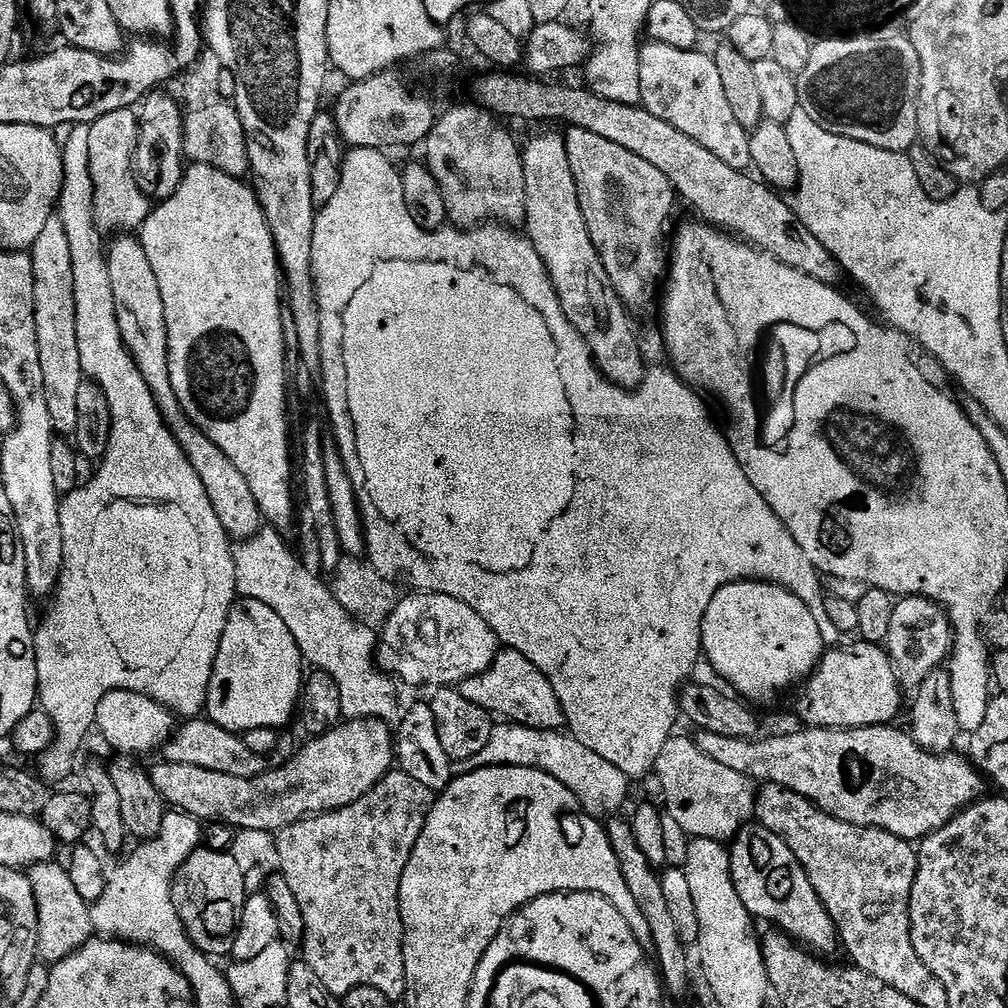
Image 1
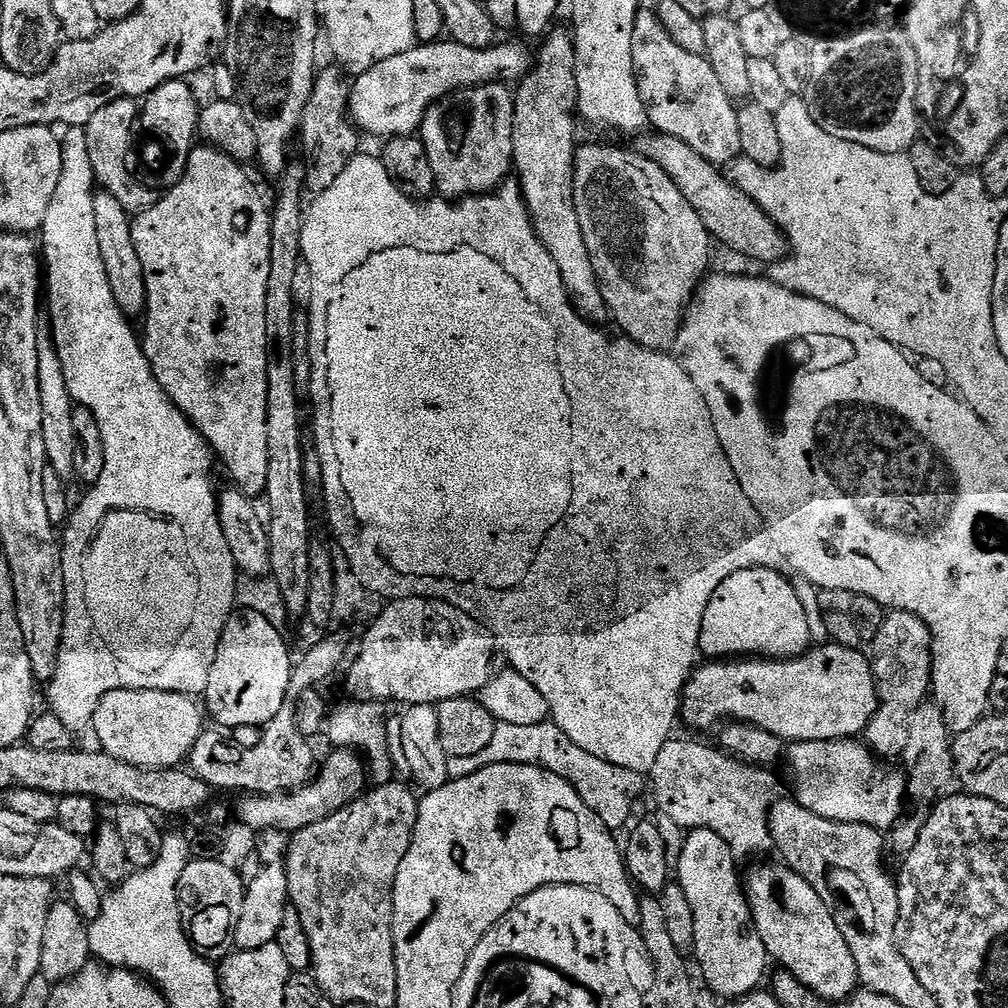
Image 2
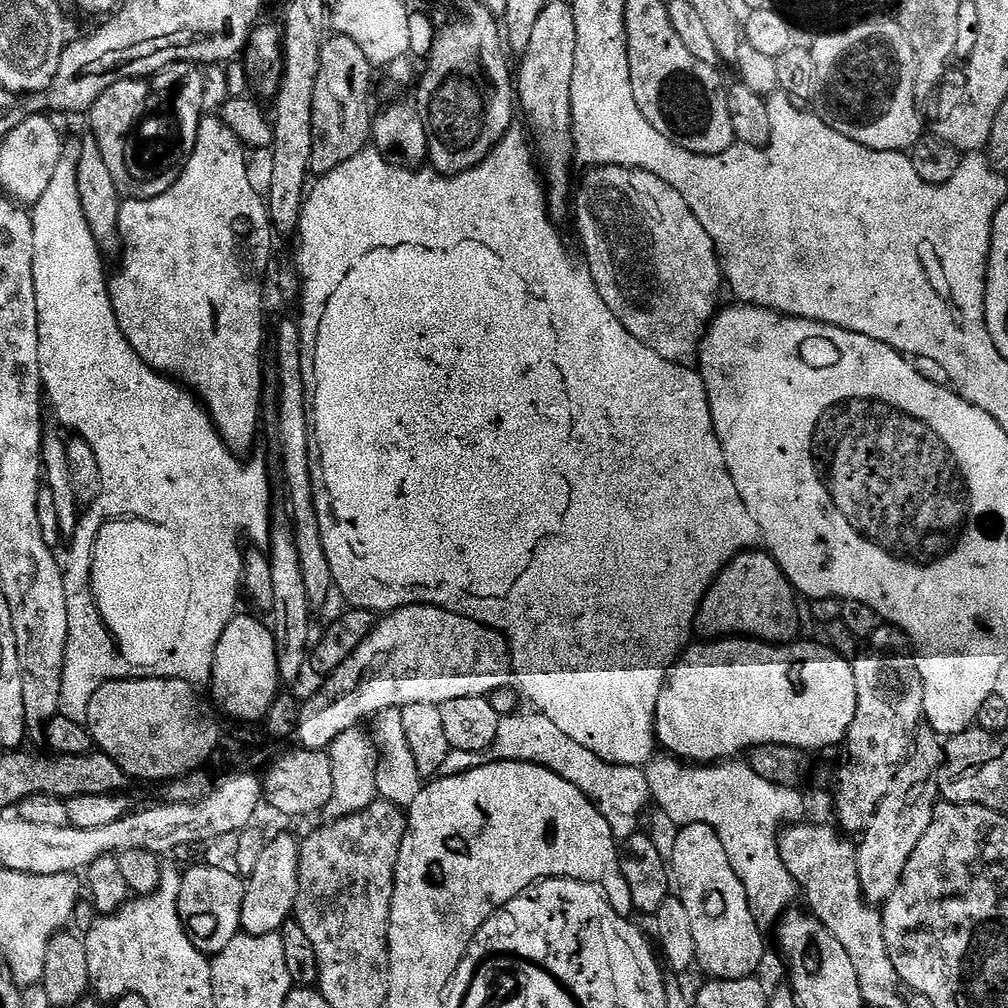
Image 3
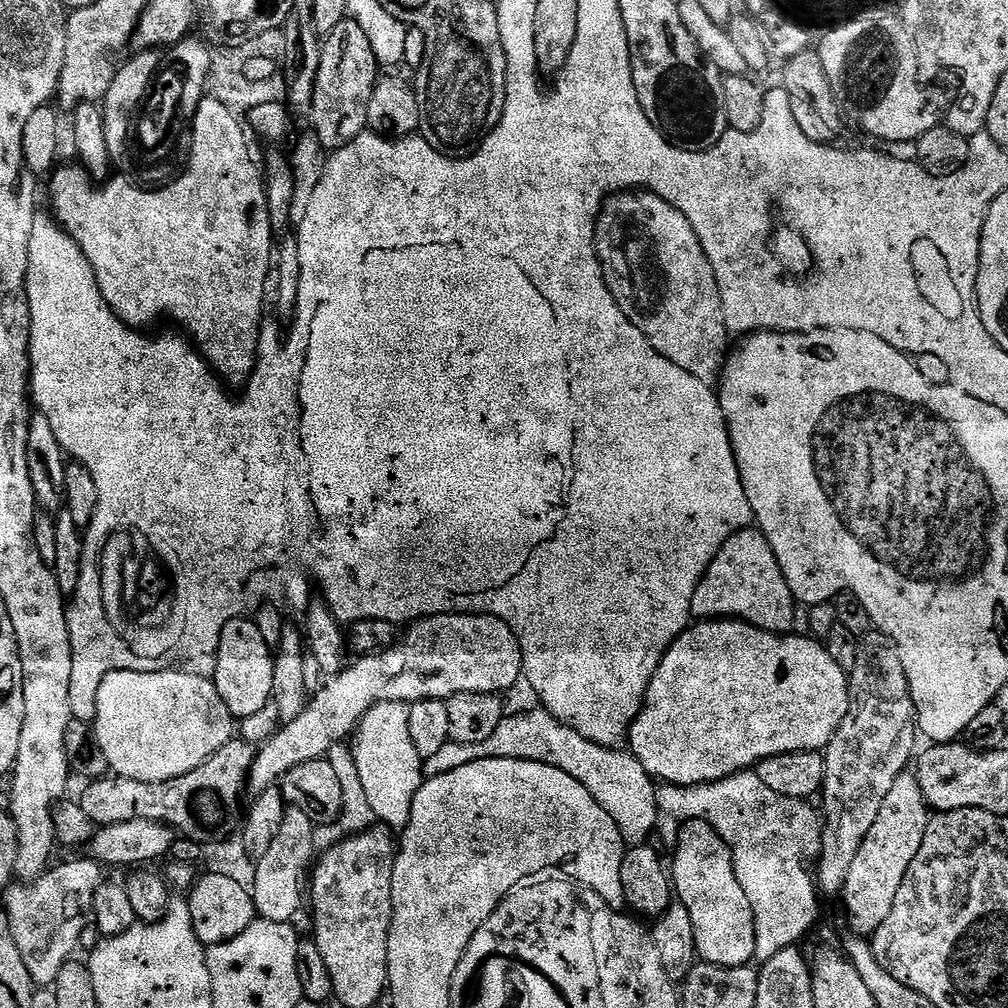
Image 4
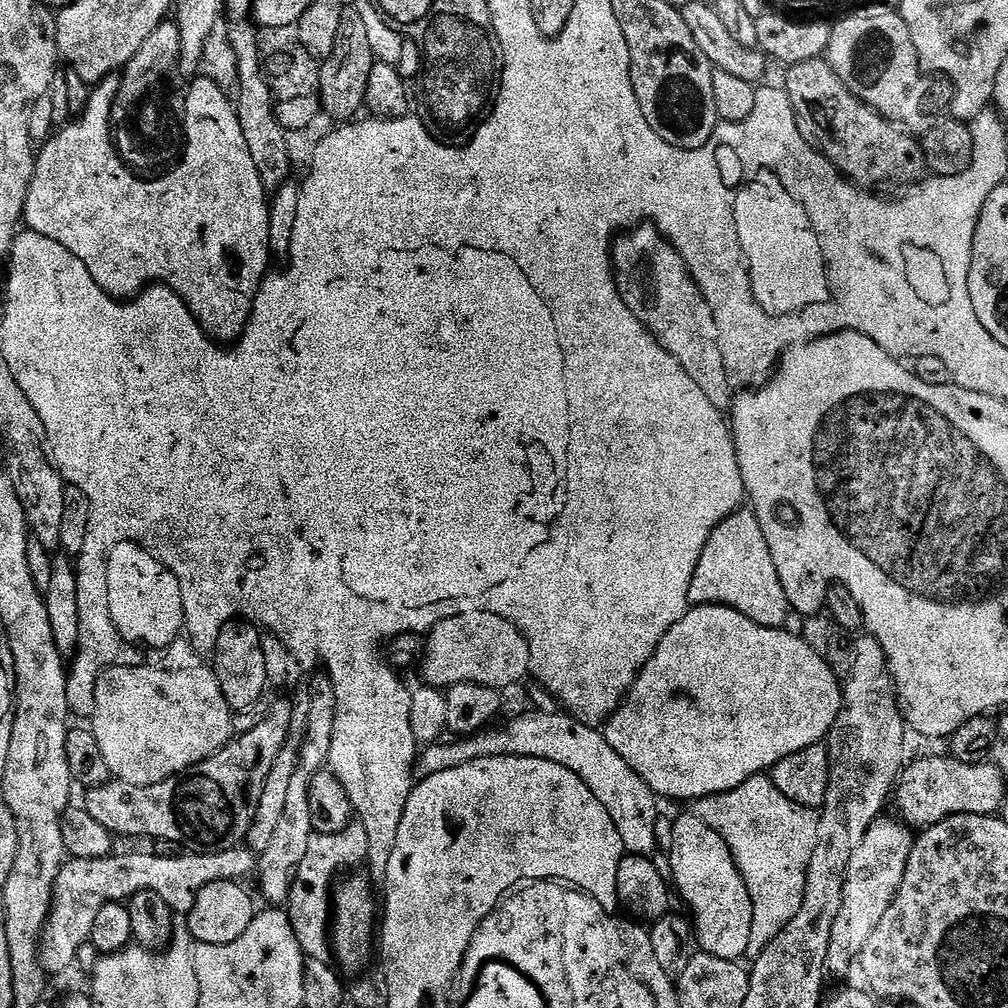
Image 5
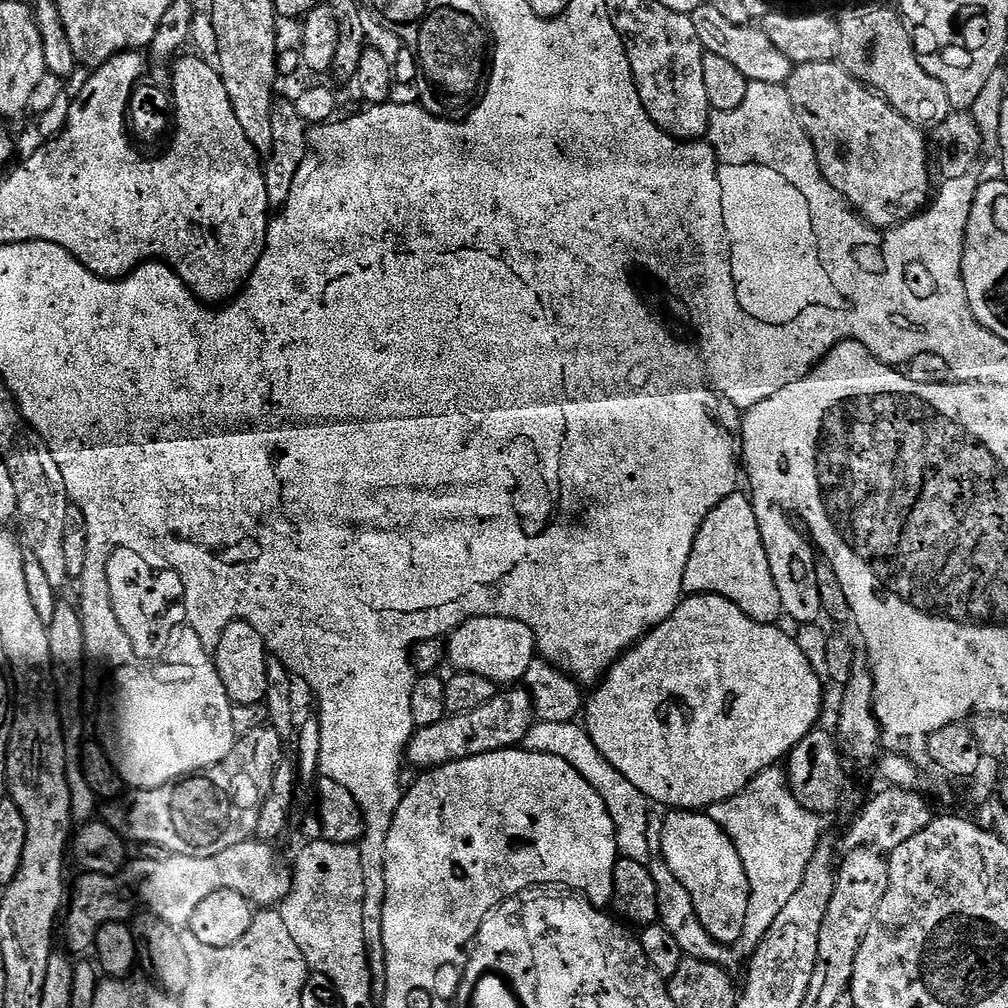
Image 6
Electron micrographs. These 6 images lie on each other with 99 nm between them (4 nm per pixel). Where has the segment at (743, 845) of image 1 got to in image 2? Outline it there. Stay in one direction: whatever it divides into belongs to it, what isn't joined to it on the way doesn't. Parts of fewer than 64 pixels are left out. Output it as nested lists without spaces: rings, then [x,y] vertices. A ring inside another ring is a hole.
[[[783,862],[776,864],[756,864],[746,872],[746,895],[752,911],[752,924],[758,930],[762,942],[766,946],[769,957],[780,963],[783,971],[794,974],[802,986],[806,986],[823,1000],[846,1000],[858,988],[856,963],[854,954],[850,954],[850,946],[846,946],[846,938],[842,938],[842,930],[838,930],[838,922],[834,922],[832,911],[822,902],[818,890],[799,876],[795,870]]]

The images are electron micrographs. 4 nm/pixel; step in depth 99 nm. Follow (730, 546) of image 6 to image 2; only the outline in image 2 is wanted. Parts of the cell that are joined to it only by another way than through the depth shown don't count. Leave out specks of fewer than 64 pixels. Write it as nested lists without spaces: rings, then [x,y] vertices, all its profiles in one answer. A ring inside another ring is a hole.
[[[775,567],[738,570],[738,574],[730,574],[730,578],[726,578],[726,582],[714,590],[714,598],[710,598],[706,606],[700,631],[700,652],[708,655],[705,657],[792,660],[813,647],[810,622],[806,618],[802,598],[798,598],[796,593],[795,583],[776,571]]]

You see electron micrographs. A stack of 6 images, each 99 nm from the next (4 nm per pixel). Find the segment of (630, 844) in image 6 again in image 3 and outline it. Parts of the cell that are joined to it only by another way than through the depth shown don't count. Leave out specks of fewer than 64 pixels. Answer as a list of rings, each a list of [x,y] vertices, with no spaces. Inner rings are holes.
[[[539,714],[531,715],[505,715],[501,719],[498,744],[499,747],[502,746],[508,751],[505,752],[507,759],[523,760],[525,764],[537,764],[554,774],[558,774],[558,778],[566,778],[566,782],[570,782],[575,788],[582,790],[582,794],[586,794],[588,800],[606,818],[607,826],[612,832],[613,839],[620,840],[620,842],[631,841],[636,836],[635,833],[640,824],[640,816],[646,808],[644,801],[638,801],[638,796],[647,797],[649,795],[647,771],[644,768],[618,766],[617,764],[606,762],[602,758],[598,758],[598,754],[586,750],[586,746],[578,746],[578,742],[574,742],[574,738],[569,738],[563,730],[558,730],[558,726],[554,726],[554,722],[550,722],[550,718]]]

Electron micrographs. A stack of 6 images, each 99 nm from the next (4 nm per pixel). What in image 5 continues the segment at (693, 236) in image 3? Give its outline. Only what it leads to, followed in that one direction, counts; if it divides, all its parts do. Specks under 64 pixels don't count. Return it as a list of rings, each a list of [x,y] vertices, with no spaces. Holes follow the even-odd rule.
[[[645,222],[615,237],[612,245],[612,272],[616,276],[616,289],[626,302],[630,314],[642,322],[645,330],[665,348],[682,366],[684,375],[694,378],[701,397],[712,403],[716,412],[731,413],[734,391],[730,381],[730,373],[722,362],[722,354],[716,345],[716,327],[710,306],[704,301],[700,287],[692,281],[692,275],[684,264],[684,259],[676,253],[676,249],[668,243],[667,238]]]

